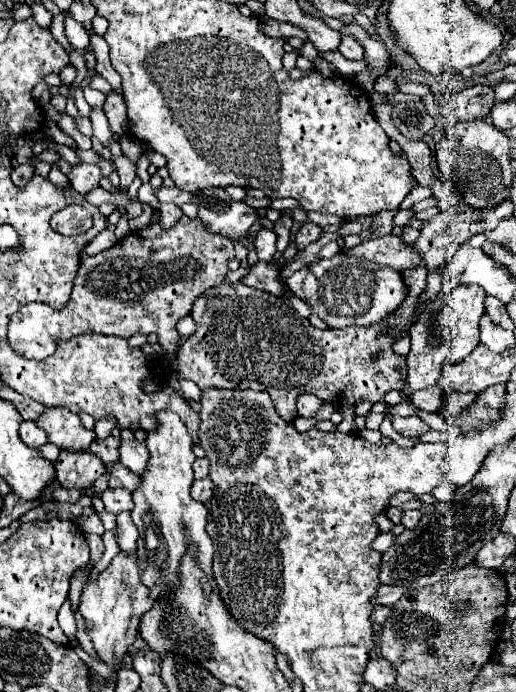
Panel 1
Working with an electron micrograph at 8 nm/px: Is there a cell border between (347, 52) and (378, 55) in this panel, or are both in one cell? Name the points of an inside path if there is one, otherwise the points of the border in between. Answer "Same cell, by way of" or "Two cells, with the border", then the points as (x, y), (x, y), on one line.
Two cells, with the border (341, 34), (355, 35), (355, 37), (359, 39), (359, 41), (363, 44), (363, 47), (365, 48), (365, 59)

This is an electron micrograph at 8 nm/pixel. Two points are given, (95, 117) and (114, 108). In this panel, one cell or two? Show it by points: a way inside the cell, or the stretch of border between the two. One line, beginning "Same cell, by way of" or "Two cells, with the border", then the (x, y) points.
Two cells, with the border (103, 109), (104, 114), (106, 114), (110, 122), (110, 128), (112, 129), (112, 132), (114, 132), (114, 134), (117, 134), (120, 137)

